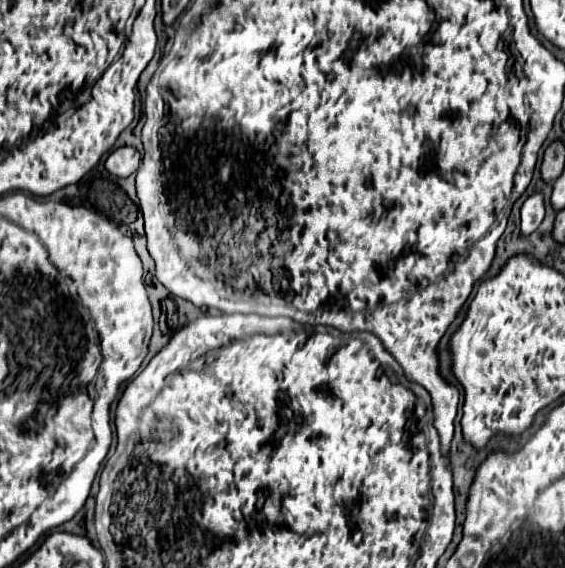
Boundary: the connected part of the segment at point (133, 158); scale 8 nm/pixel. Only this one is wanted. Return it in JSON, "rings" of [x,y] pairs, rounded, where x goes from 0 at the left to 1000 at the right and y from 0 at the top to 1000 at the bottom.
{"rings":[[[214,257],[214,261],[204,261],[189,275],[186,296],[204,313],[225,313],[225,310],[232,310],[232,306],[242,303],[246,285],[250,285],[250,271],[242,268],[242,261],[235,261],[235,257]]]}

